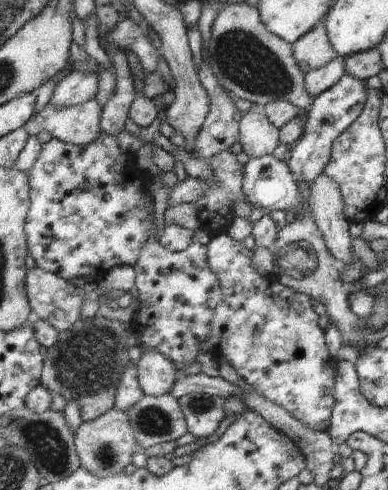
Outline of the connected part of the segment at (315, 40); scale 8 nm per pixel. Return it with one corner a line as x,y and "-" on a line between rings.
325,20
292,45
295,58
305,74
325,67
339,56
329,40

